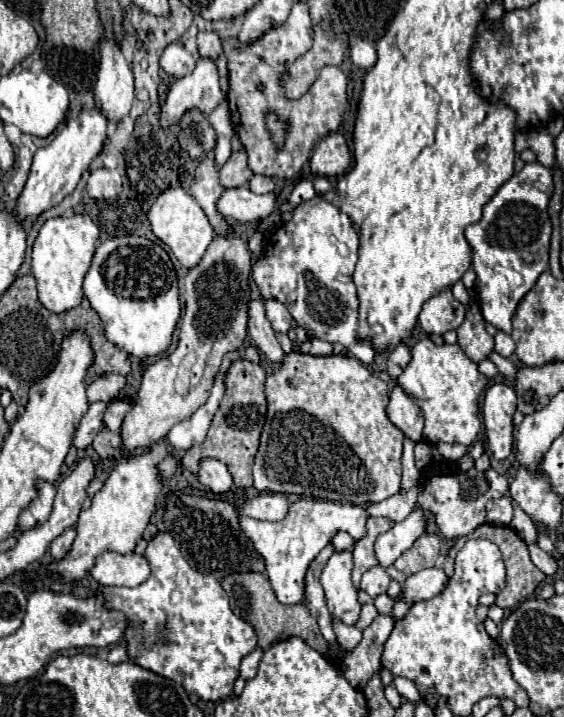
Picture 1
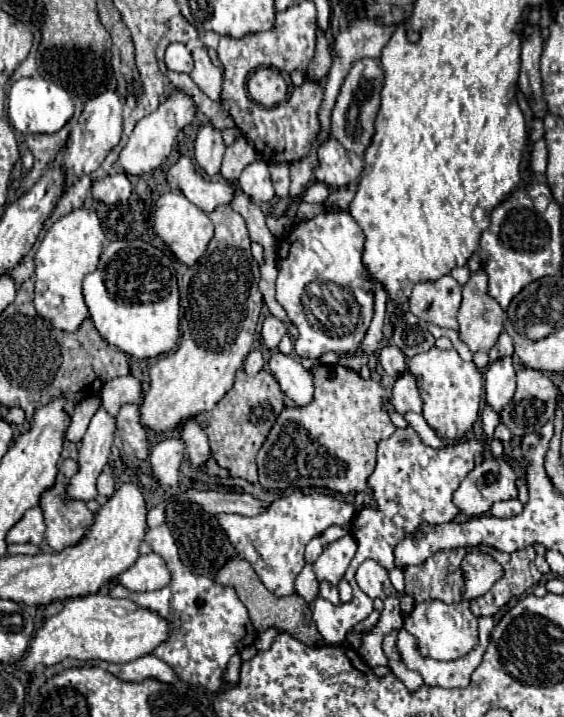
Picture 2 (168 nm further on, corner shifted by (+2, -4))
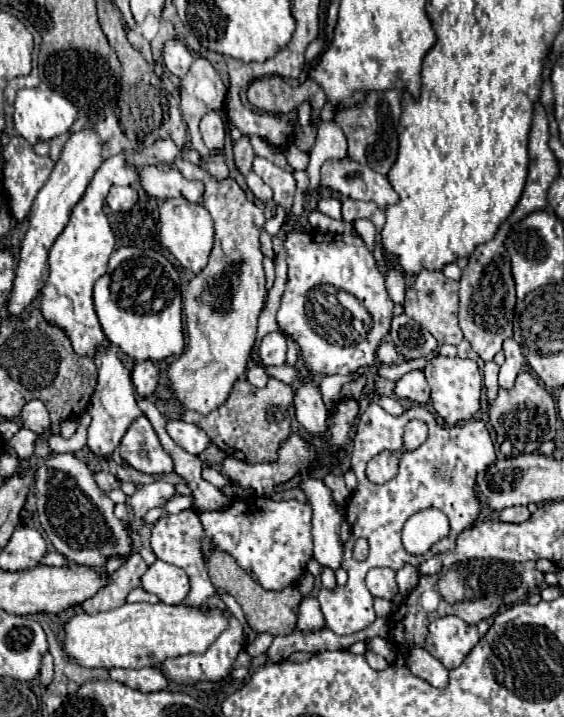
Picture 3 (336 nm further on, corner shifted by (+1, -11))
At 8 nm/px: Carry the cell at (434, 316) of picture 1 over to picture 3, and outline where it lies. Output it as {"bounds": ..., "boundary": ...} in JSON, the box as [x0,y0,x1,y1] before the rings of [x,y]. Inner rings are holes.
{"bounds":[405,270,463,344],"boundary":[[[421,270],[413,282],[413,286],[409,286],[407,294],[405,294],[405,314],[409,318],[413,318],[415,322],[423,324],[435,338],[439,344],[459,344],[463,340],[463,332],[457,324],[457,310],[459,310],[459,282],[445,278],[445,274],[441,270]]]}

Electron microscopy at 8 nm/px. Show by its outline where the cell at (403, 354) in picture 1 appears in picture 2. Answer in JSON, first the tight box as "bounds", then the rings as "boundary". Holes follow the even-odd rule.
{"bounds":[378,345,406,377],"boundary":[[[388,345],[380,351],[380,357],[378,357],[384,373],[388,377],[400,377],[404,371],[406,371],[406,355],[396,347],[396,345]]]}

